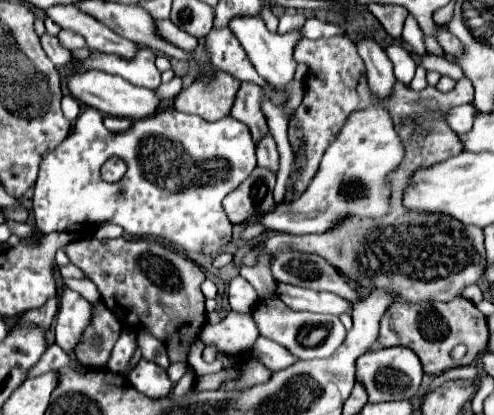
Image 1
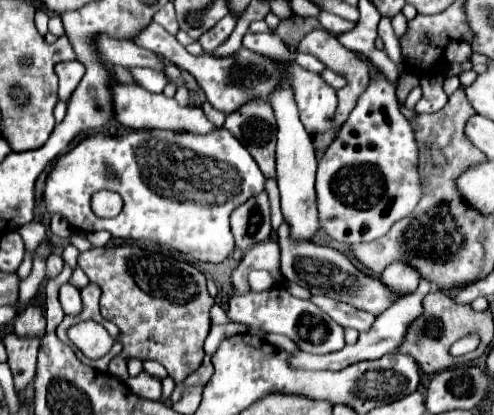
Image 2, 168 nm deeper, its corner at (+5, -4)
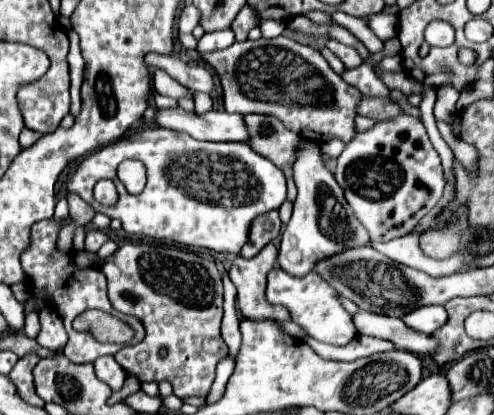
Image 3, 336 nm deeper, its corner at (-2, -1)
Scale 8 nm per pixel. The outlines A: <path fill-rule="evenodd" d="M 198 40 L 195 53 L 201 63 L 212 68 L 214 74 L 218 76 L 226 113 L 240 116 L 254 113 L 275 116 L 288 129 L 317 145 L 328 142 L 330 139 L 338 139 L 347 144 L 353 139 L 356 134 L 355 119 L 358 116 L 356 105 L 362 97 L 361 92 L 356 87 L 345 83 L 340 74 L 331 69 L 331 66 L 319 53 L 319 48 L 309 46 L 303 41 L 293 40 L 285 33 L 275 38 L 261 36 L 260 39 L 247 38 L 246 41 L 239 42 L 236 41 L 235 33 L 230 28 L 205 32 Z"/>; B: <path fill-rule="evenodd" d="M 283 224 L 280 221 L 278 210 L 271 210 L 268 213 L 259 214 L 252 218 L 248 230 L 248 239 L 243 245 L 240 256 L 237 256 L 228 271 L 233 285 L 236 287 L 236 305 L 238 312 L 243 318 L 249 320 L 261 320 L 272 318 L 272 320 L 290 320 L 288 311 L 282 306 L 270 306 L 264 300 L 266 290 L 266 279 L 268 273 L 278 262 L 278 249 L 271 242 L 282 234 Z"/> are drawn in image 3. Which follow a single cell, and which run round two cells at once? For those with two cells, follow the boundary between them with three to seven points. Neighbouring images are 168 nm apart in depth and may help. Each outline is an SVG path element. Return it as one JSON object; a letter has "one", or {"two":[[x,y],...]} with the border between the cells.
{"A":{"two":[[235,39],[229,46],[204,51],[198,55]]},"B":{"two":[[271,243],[266,244],[249,258],[239,256]]}}

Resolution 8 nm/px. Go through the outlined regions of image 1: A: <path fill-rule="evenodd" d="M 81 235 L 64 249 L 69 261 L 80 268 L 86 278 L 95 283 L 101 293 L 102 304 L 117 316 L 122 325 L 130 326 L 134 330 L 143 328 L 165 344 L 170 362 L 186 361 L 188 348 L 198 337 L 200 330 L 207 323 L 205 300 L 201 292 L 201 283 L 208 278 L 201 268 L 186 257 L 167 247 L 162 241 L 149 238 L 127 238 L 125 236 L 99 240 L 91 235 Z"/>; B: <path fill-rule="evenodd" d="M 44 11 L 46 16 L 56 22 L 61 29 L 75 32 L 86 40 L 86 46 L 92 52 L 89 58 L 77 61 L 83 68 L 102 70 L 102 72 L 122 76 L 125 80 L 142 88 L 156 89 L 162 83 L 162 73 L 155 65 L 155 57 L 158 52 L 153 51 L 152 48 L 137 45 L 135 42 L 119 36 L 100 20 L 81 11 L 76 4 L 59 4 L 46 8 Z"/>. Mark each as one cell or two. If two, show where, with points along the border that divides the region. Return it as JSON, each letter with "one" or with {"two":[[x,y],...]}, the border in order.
{"A":"one","B":{"two":[[138,45],[135,53],[130,58],[98,50],[92,51]]}}

